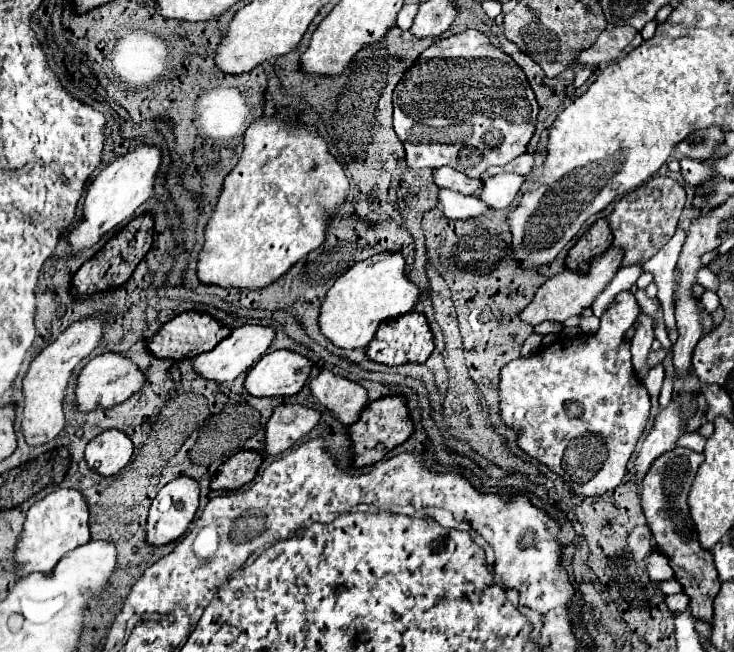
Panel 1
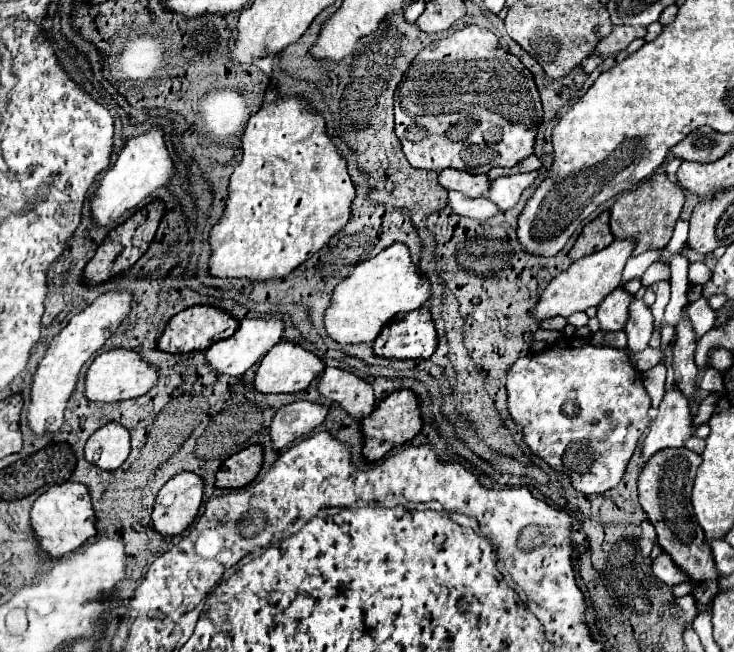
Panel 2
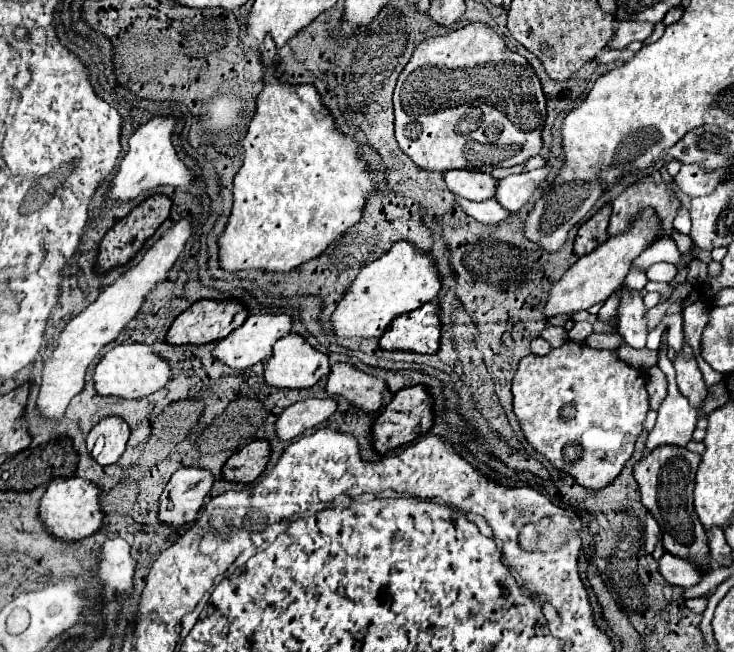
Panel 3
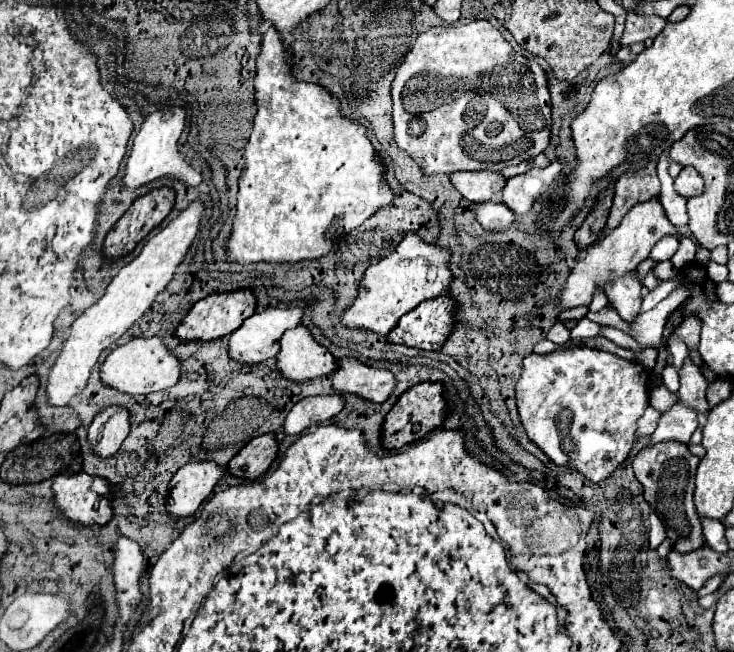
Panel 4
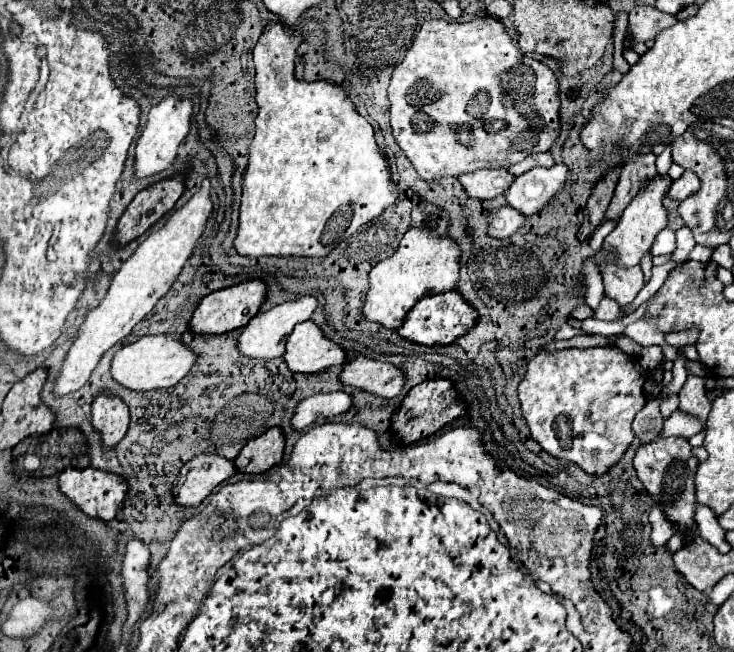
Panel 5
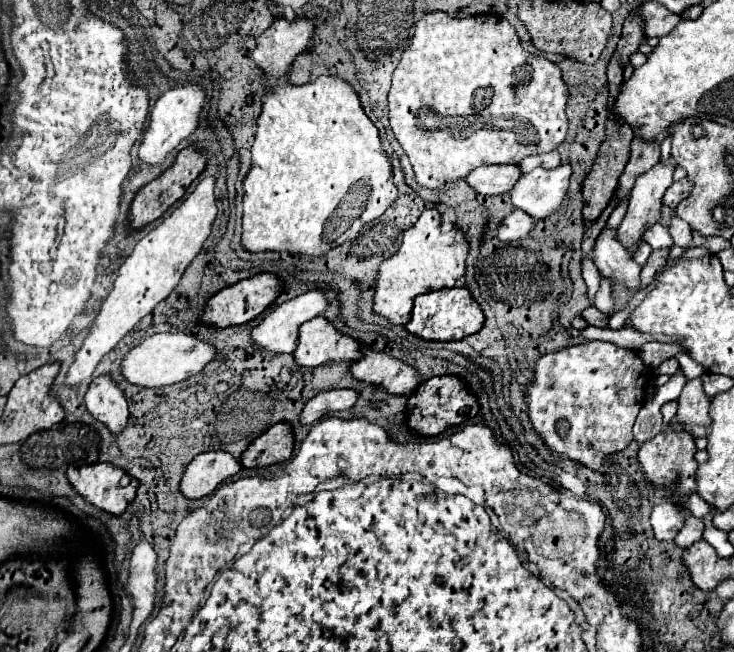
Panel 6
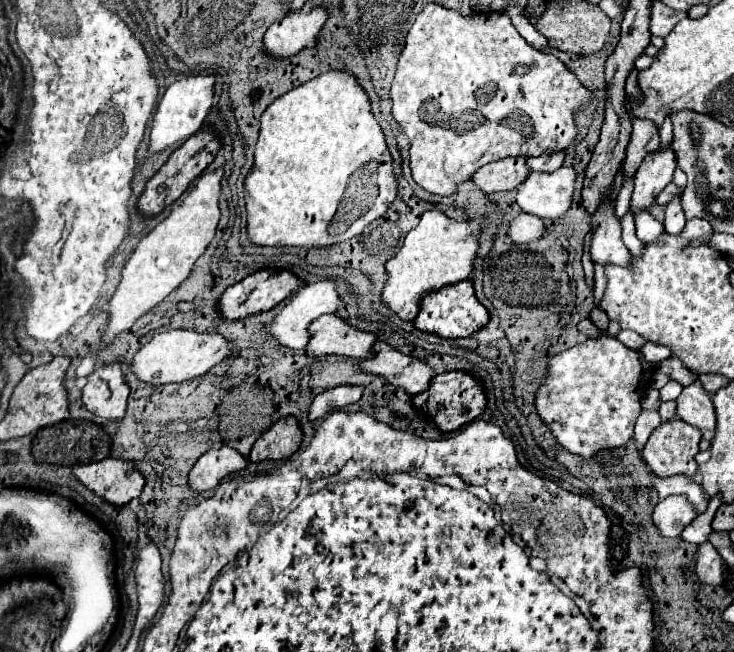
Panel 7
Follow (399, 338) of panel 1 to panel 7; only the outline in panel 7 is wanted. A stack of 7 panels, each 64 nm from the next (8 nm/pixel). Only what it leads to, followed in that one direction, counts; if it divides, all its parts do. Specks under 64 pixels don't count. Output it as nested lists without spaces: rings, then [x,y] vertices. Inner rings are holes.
[[[466,280],[466,282],[458,282],[452,286],[440,288],[436,292],[430,292],[420,304],[420,312],[414,318],[414,326],[418,330],[432,332],[442,338],[460,338],[460,336],[472,336],[476,330],[486,326],[488,320],[490,320],[488,310],[478,302],[474,294],[474,282]]]

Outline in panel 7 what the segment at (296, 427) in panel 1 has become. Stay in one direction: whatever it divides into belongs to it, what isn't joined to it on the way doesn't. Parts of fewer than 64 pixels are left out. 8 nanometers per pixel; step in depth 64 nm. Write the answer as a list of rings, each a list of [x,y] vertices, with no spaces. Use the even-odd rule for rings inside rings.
[[[344,384],[344,386],[336,386],[332,390],[326,390],[322,394],[318,394],[310,406],[310,412],[308,412],[308,418],[310,420],[318,420],[322,418],[324,414],[336,410],[336,408],[344,408],[348,404],[354,404],[362,398],[362,388],[358,386],[350,386],[350,384]]]

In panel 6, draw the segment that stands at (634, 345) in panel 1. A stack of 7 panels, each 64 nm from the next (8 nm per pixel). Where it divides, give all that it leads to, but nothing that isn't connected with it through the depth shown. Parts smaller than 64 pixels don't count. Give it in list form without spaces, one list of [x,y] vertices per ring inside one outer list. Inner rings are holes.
[[[604,228],[600,232],[600,236],[596,238],[594,244],[594,254],[592,260],[596,264],[596,268],[610,280],[622,280],[626,286],[636,288],[636,284],[640,282],[640,266],[634,262],[634,258],[626,252],[626,248],[622,248],[622,244],[618,244],[614,232],[618,232],[618,228]]]

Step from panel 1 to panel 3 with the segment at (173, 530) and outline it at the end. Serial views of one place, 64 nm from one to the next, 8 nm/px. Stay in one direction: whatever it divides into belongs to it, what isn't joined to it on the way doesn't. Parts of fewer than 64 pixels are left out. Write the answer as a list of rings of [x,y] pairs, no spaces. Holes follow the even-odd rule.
[[[180,468],[172,474],[168,486],[160,496],[158,520],[170,526],[194,522],[204,498],[210,494],[214,474],[206,468]]]

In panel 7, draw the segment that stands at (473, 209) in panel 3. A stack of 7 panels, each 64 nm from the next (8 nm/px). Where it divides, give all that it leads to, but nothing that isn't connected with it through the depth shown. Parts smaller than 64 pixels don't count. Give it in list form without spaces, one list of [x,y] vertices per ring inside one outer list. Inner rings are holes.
[[[520,214],[510,222],[508,238],[514,244],[530,244],[534,240],[540,240],[544,234],[544,220],[532,214]]]

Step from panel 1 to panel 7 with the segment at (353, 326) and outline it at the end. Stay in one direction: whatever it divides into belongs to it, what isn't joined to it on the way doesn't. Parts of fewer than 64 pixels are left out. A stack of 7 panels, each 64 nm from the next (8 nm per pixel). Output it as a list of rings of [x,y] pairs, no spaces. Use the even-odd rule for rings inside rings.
[[[438,210],[422,214],[420,224],[408,232],[402,250],[386,264],[388,282],[384,286],[382,298],[388,302],[402,320],[414,320],[418,314],[418,304],[422,296],[436,292],[442,286],[468,280],[474,272],[474,260],[478,254],[478,236],[482,234],[482,224],[486,216],[466,222],[450,220]]]

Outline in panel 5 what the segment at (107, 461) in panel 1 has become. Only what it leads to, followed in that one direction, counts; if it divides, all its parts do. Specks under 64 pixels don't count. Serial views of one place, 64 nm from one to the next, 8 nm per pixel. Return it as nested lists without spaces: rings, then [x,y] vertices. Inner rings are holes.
[[[106,392],[94,396],[92,424],[102,434],[104,446],[118,444],[128,430],[128,422],[130,414],[124,400],[118,400],[118,396],[106,396]]]

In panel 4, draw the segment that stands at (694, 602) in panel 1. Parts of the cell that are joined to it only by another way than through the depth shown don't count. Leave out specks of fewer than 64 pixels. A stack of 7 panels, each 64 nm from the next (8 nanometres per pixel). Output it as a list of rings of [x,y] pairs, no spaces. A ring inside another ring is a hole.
[[[674,440],[646,446],[634,458],[634,474],[638,482],[644,486],[644,498],[658,512],[658,516],[666,524],[668,540],[674,542],[674,550],[690,552],[704,544],[702,526],[698,520],[698,512],[694,508],[694,474],[700,458],[692,456],[686,444],[678,444]]]

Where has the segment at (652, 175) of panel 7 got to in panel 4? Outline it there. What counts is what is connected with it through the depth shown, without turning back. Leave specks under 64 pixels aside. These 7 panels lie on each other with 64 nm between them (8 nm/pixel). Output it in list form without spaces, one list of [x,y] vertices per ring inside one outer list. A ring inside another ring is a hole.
[[[648,200],[646,204],[634,204],[634,208],[622,218],[622,224],[614,230],[610,230],[610,234],[598,242],[596,246],[592,246],[592,250],[588,252],[586,258],[582,258],[570,278],[566,280],[566,286],[560,294],[560,304],[564,308],[574,308],[574,306],[588,306],[594,288],[600,284],[604,286],[610,278],[614,276],[622,276],[628,270],[634,270],[642,260],[648,258],[652,246],[656,244],[656,240],[660,240],[666,234],[674,234],[676,238],[680,238],[678,230],[670,224],[670,220],[666,218],[666,212],[660,204],[660,200]]]

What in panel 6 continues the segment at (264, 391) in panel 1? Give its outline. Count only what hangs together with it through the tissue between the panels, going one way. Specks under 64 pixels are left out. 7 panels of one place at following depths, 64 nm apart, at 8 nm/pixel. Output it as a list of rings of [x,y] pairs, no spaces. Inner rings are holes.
[[[316,316],[314,320],[302,324],[298,348],[294,352],[300,366],[314,368],[328,360],[354,362],[358,356],[362,356],[362,342],[336,330],[328,318]]]

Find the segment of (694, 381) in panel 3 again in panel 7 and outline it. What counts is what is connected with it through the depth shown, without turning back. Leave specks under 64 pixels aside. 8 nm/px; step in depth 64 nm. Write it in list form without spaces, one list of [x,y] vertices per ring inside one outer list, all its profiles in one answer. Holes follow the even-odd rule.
[[[694,382],[682,390],[678,396],[678,418],[700,428],[716,430],[716,412],[712,404],[712,394],[704,390],[700,382]]]

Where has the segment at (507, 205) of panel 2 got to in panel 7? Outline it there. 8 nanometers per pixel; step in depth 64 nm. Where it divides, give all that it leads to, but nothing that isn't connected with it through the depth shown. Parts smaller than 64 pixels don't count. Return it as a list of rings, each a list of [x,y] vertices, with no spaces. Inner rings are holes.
[[[562,166],[556,172],[532,172],[520,186],[518,206],[540,218],[562,218],[574,198],[576,170]]]

